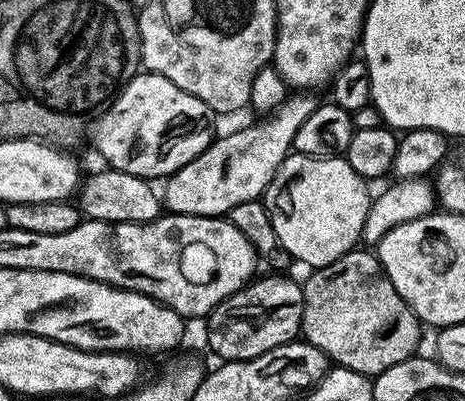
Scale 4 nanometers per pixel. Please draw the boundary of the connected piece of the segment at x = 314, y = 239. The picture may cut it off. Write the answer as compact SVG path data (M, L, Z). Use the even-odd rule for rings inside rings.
M292 152L273 175L271 188L265 197L267 213L279 239L279 249L296 257L301 264L309 265L312 270L325 268L329 263L346 256L360 244L371 210L373 193L367 190L367 185L368 182L357 175L357 171L353 171L346 156L313 157L310 153Z

